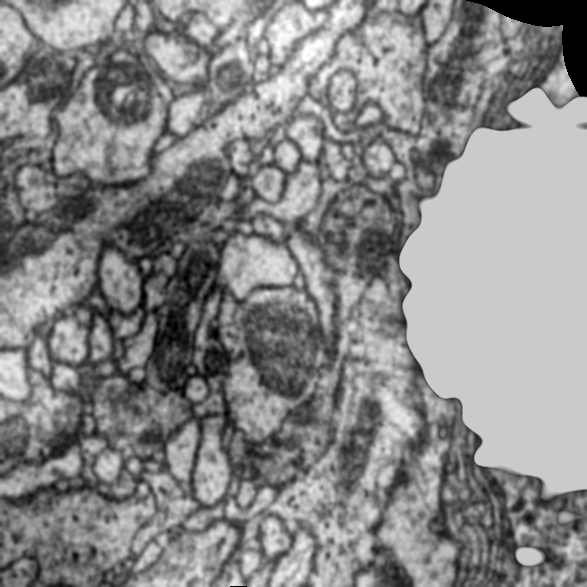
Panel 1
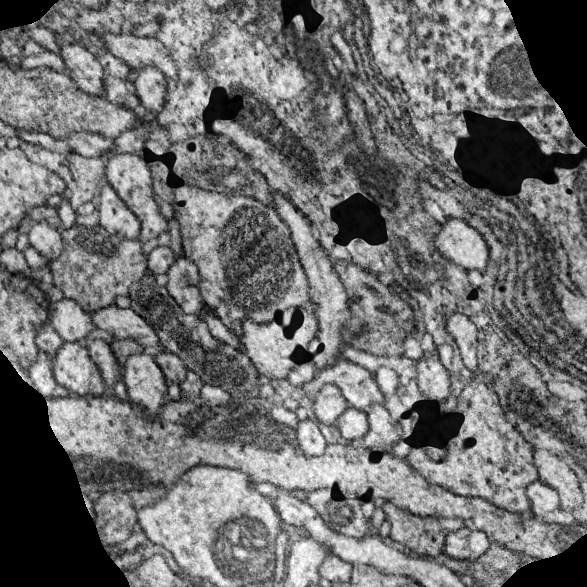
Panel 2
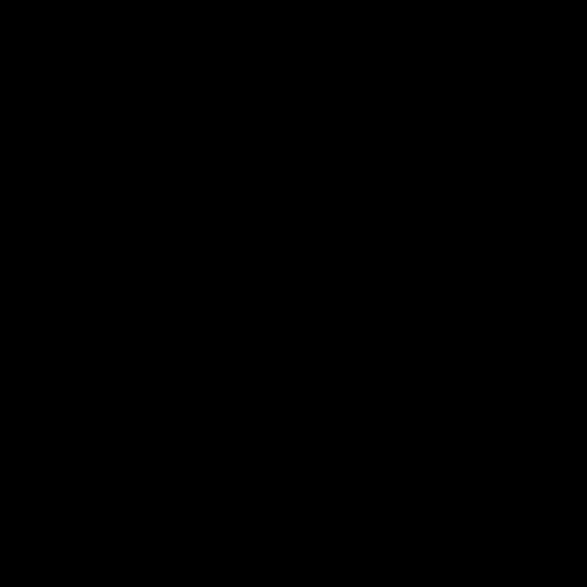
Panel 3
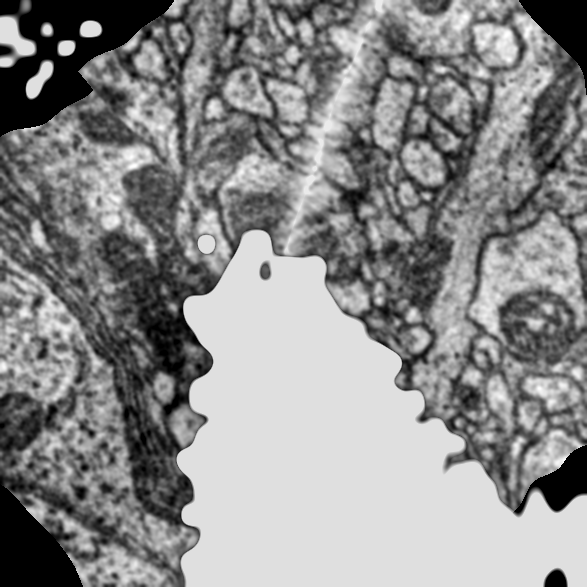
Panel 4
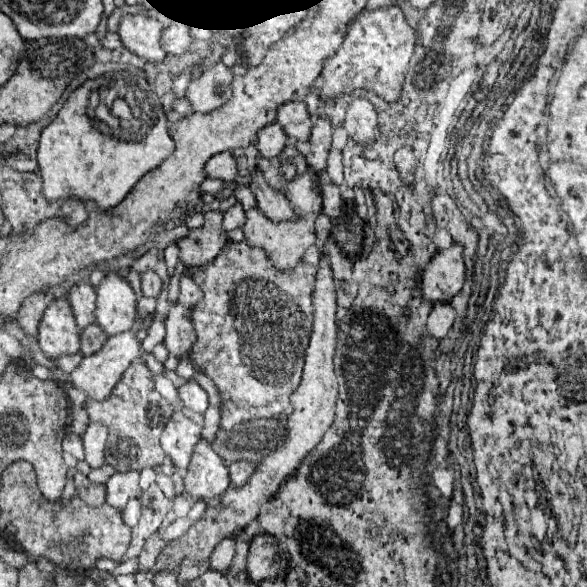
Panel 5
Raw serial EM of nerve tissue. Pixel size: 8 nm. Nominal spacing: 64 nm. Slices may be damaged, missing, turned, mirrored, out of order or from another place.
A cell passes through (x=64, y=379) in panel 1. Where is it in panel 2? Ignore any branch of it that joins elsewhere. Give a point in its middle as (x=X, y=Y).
(x=48, y=341)

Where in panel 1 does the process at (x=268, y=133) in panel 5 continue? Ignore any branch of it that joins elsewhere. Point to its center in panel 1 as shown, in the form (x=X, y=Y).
(x=287, y=156)

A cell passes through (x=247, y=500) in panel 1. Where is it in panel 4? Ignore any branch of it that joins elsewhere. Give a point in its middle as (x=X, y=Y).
(x=215, y=108)

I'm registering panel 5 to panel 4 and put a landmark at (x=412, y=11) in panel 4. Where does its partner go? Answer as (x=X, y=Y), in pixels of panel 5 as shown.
(x=38, y=430)

